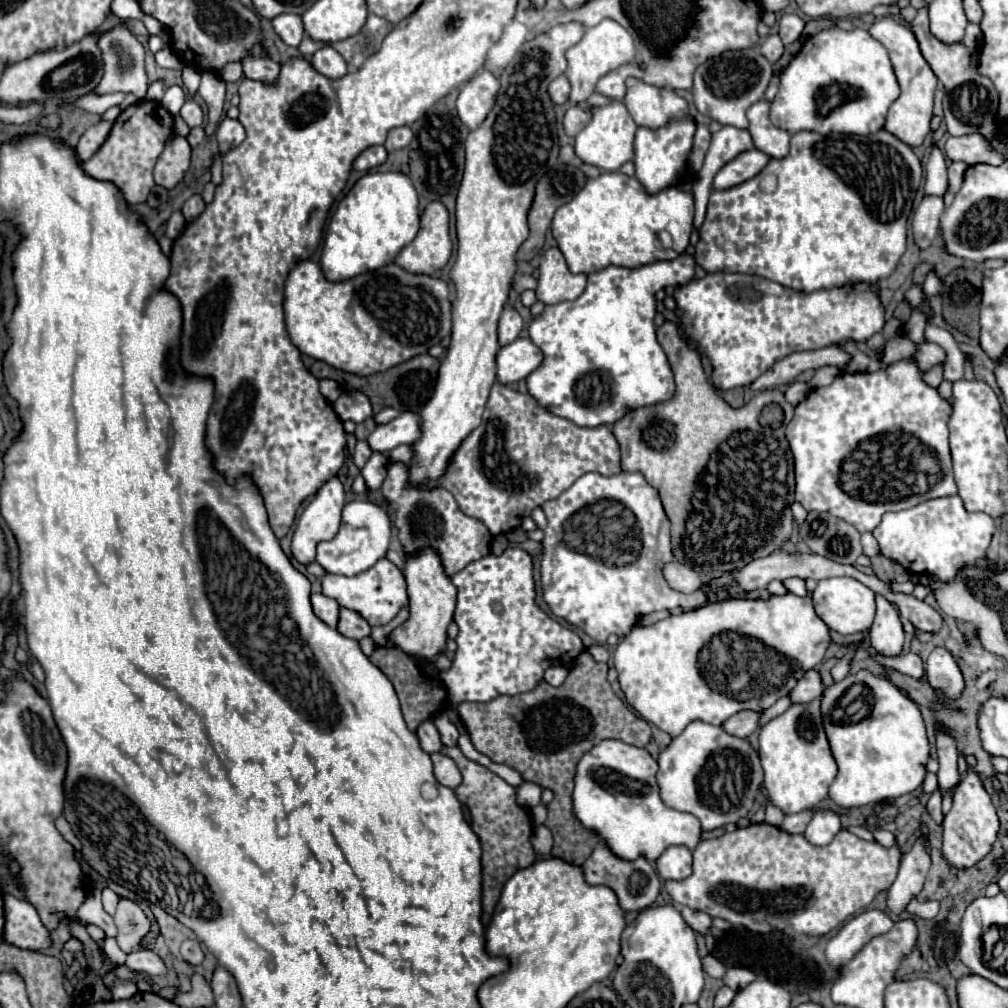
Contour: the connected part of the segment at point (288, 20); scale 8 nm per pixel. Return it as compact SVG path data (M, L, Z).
M280 14L278 18L272 20L272 26L288 46L298 46L302 42L304 28L302 18L298 14Z

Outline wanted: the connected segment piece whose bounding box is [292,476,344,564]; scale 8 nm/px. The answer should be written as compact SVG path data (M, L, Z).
M334 476L334 478L326 480L318 488L314 500L304 508L302 516L296 522L296 530L294 530L294 536L292 536L292 556L300 564L314 562L314 558L316 558L316 544L322 542L322 540L334 538L334 534L338 532L338 526L340 526L340 512L342 512L342 508L344 508L344 488L342 488L342 482Z

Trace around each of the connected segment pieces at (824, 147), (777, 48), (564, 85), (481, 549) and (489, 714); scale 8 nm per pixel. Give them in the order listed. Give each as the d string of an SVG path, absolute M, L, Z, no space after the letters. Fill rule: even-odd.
M878 130L878 132L868 134L868 136L854 136L854 134L822 136L822 134L814 134L814 132L798 132L790 140L790 154L786 158L782 158L782 160L772 158L758 176L754 176L754 178L750 178L750 180L746 180L734 188L712 190L710 200L708 200L706 218L704 218L704 224L700 228L700 240L696 244L694 258L706 272L756 274L756 276L768 278L772 282L778 282L786 288L792 288L796 292L844 288L844 286L856 286L862 282L874 284L882 278L888 278L894 272L898 260L902 258L902 254L906 250L906 222L908 222L908 214L912 210L916 186L920 186L920 180L922 180L922 168L920 168L918 156L912 152L912 148L908 144L904 144L902 140L898 140L894 134L890 134L886 130ZM766 178L774 180L772 192L768 192L768 188L766 188Z
M776 32L768 34L766 40L764 40L764 44L760 46L760 52L762 52L762 56L764 56L768 62L774 64L774 62L782 56L782 52L784 52L784 44L782 44L780 36L778 36Z
M558 76L548 84L548 96L554 104L566 104L570 94L570 82L566 82L566 76Z
M390 464L388 476L382 484L382 496L390 504L392 522L398 530L398 538L402 544L402 550L406 554L418 552L422 546L434 546L438 554L442 556L446 574L454 576L458 570L468 566L470 562L476 562L490 554L490 542L492 534L486 530L486 526L470 516L466 516L454 496L444 488L434 490L416 490L408 484L406 464Z
M582 650L582 654L576 660L578 660L578 666L570 670L568 678L558 688L542 680L530 692L522 692L516 696L498 696L486 704L460 702L456 710L478 752L486 754L498 764L506 764L518 770L524 782L534 782L540 788L550 788L554 792L554 800L548 804L548 820L544 822L544 826L548 826L554 836L554 848L550 856L560 858L574 866L582 866L586 858L592 854L594 846L598 844L598 836L592 830L582 830L582 826L578 826L578 820L572 814L570 794L574 788L572 776L574 776L574 766L578 758L586 750L590 750L594 742L600 742L602 738L618 738L618 740L630 742L632 746L646 746L652 734L650 734L650 724L644 718L640 718L634 710L630 710L626 704L622 704L622 700L612 692L610 682L606 680L608 666L604 662L596 662L588 650Z

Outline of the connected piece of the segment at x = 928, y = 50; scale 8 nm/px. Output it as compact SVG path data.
M920 8L918 16L912 20L912 30L920 42L922 56L942 82L942 110L944 110L944 122L948 126L948 134L952 136L964 136L964 134L982 134L988 142L996 142L996 136L1000 134L1002 122L998 120L998 92L990 78L978 74L978 54L976 50L966 48L962 42L944 44L932 32L928 30L928 10Z

